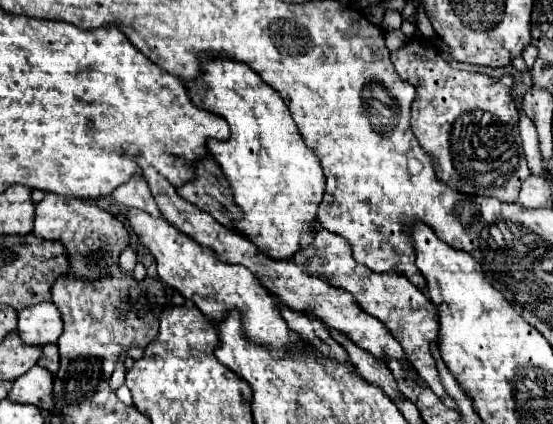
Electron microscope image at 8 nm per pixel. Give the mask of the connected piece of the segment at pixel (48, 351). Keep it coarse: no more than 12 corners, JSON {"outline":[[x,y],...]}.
{"outline":[[58,346],[42,348],[38,366],[52,374],[58,372]]}

